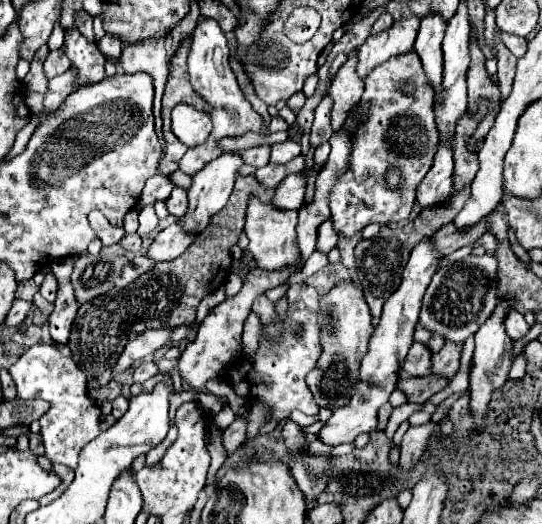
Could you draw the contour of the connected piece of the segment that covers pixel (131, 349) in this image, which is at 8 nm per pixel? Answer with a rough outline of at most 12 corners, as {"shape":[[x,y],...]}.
{"shape":[[146,330],[130,338],[114,370],[130,368],[134,360],[168,344],[172,330]]}

